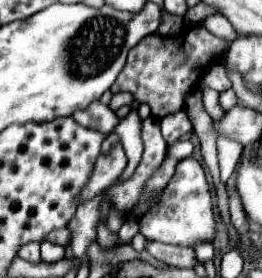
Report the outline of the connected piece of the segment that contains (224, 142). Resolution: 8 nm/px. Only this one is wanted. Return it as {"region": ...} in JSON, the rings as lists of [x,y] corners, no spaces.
{"region":[[[219,137],[217,139],[217,149],[219,149],[219,167],[221,167],[221,183],[225,183],[235,167],[237,167],[237,161],[241,157],[241,151],[243,151],[243,145],[239,141],[233,141],[229,137]]]}

